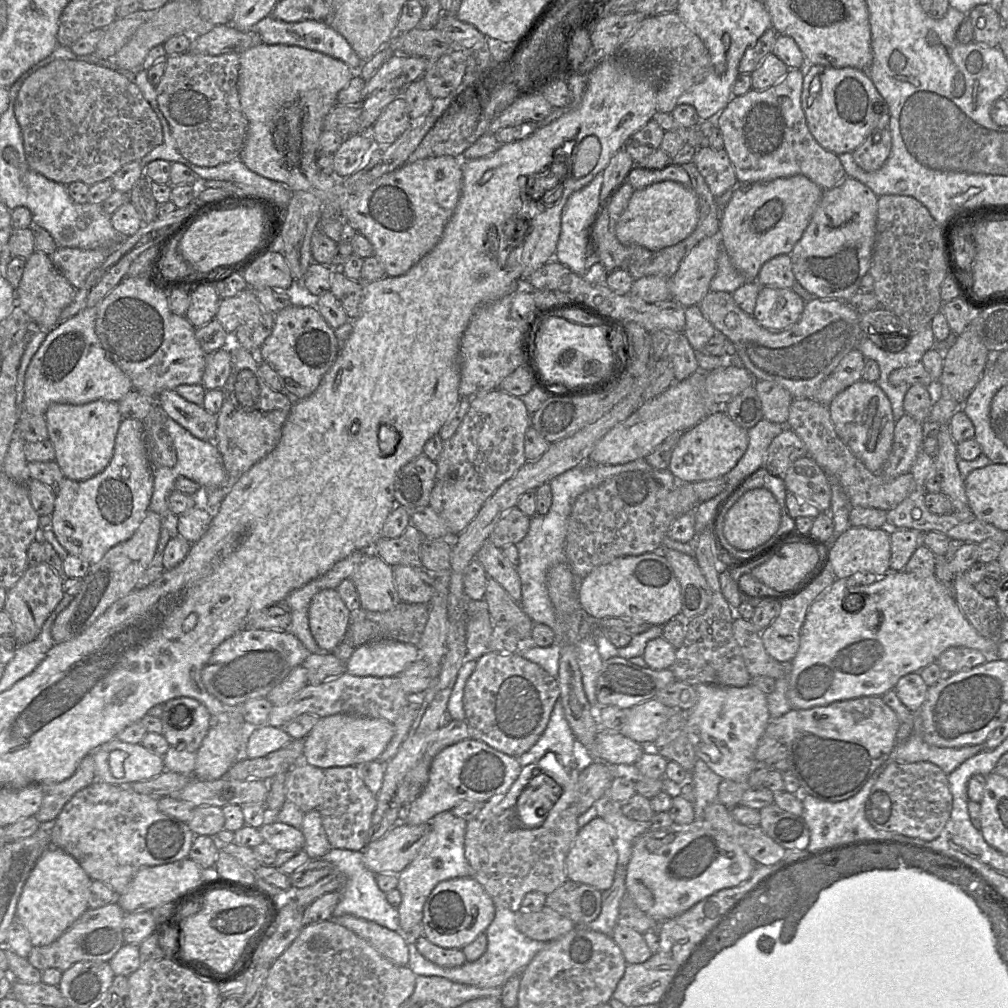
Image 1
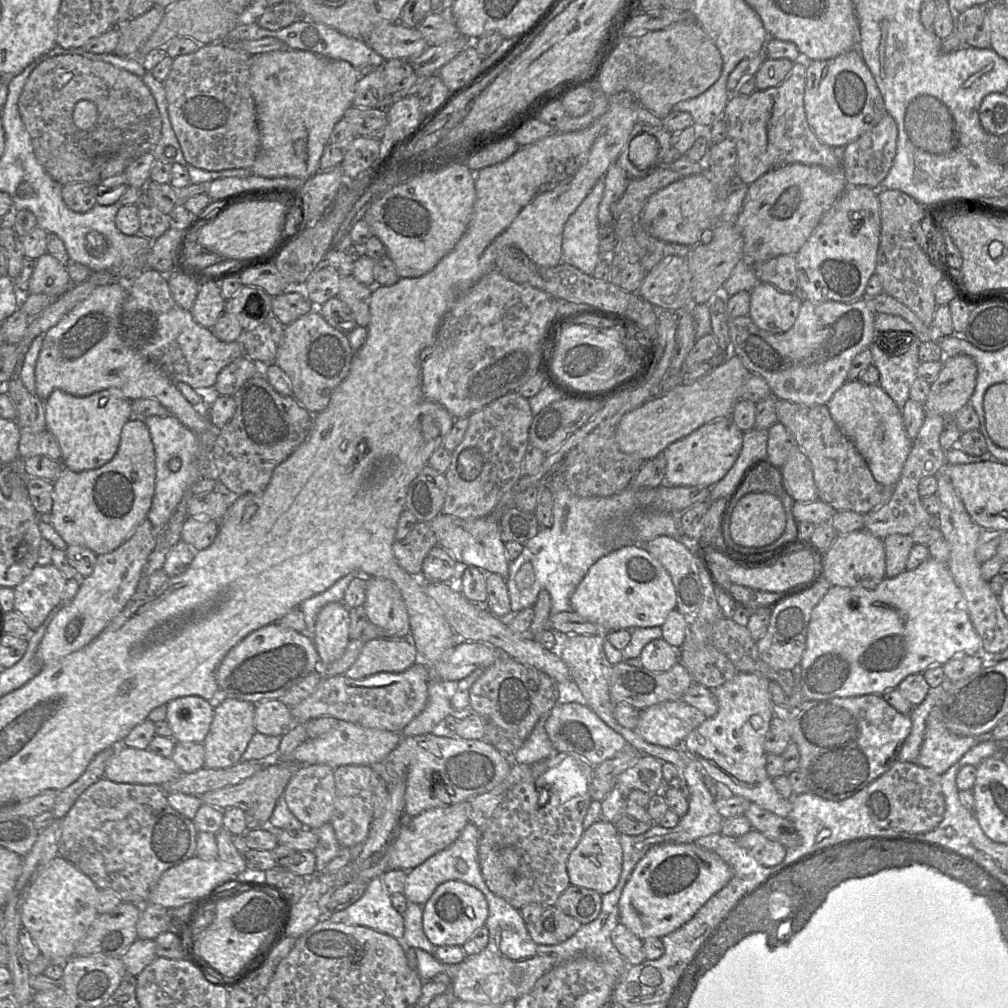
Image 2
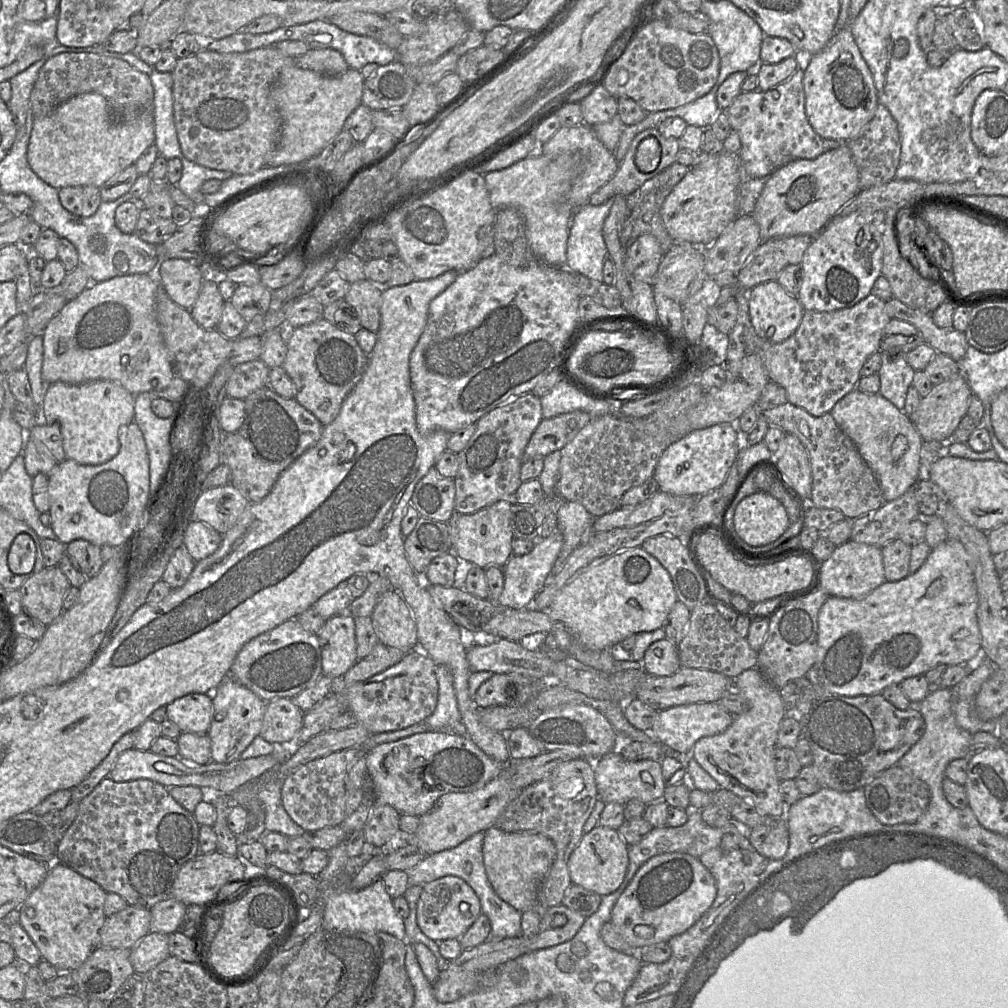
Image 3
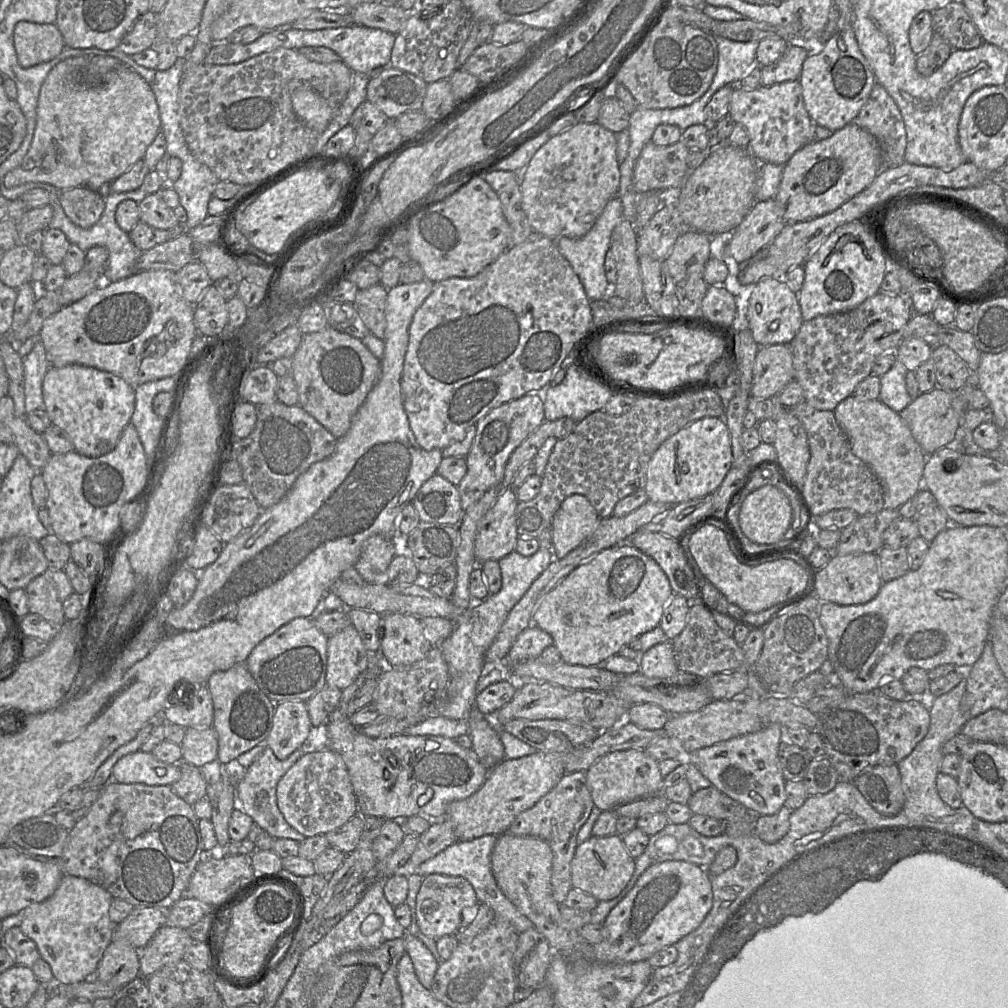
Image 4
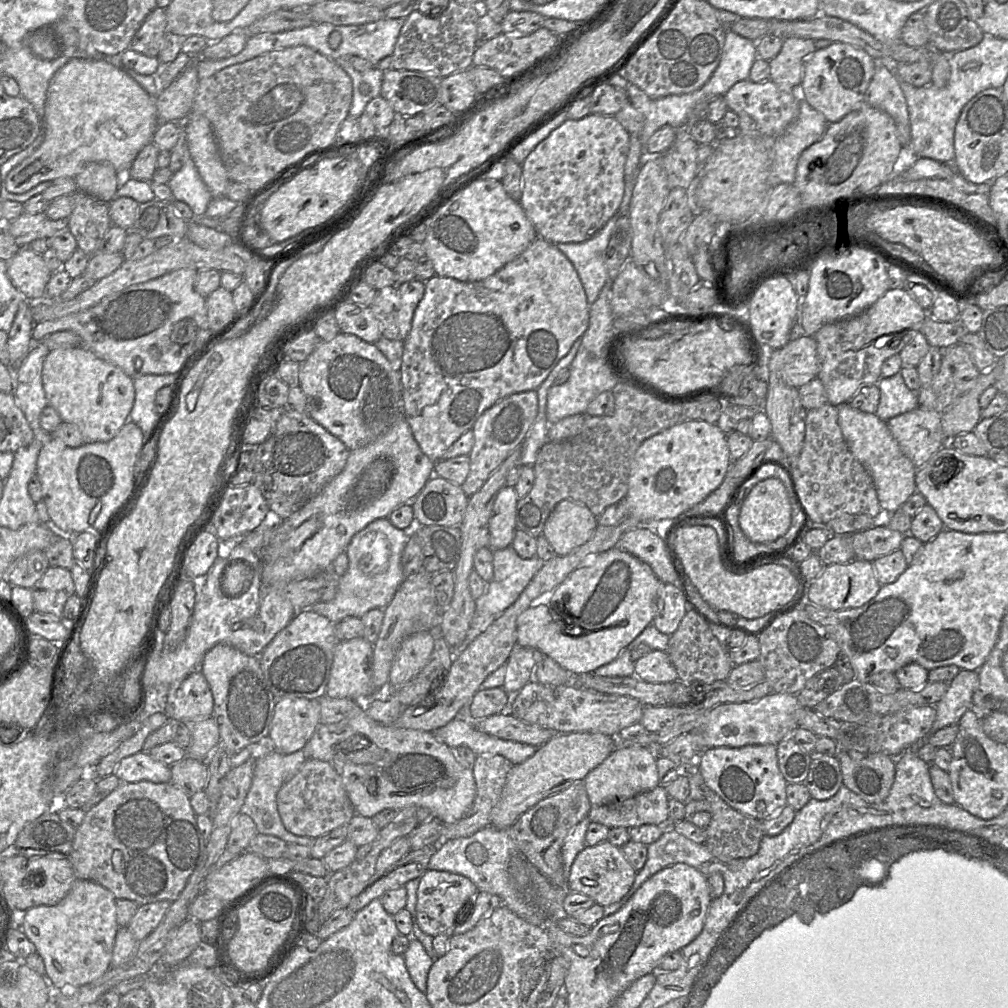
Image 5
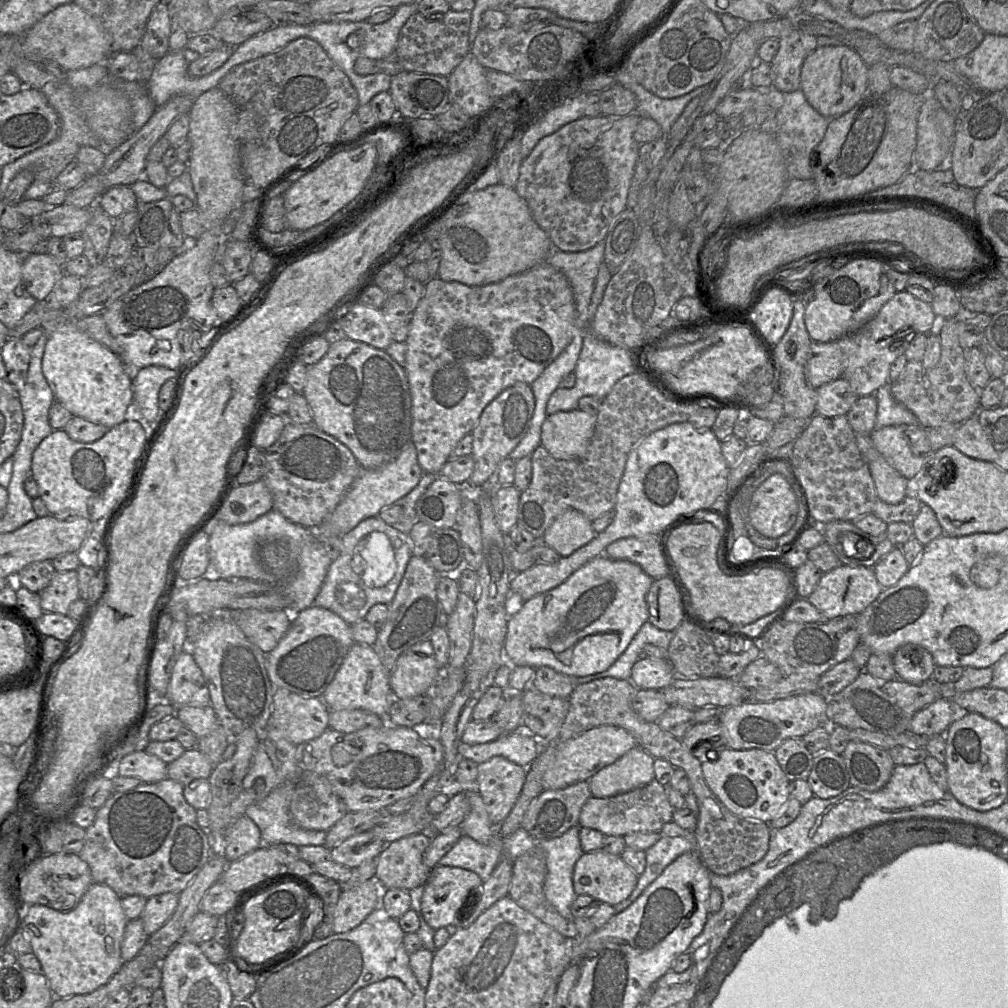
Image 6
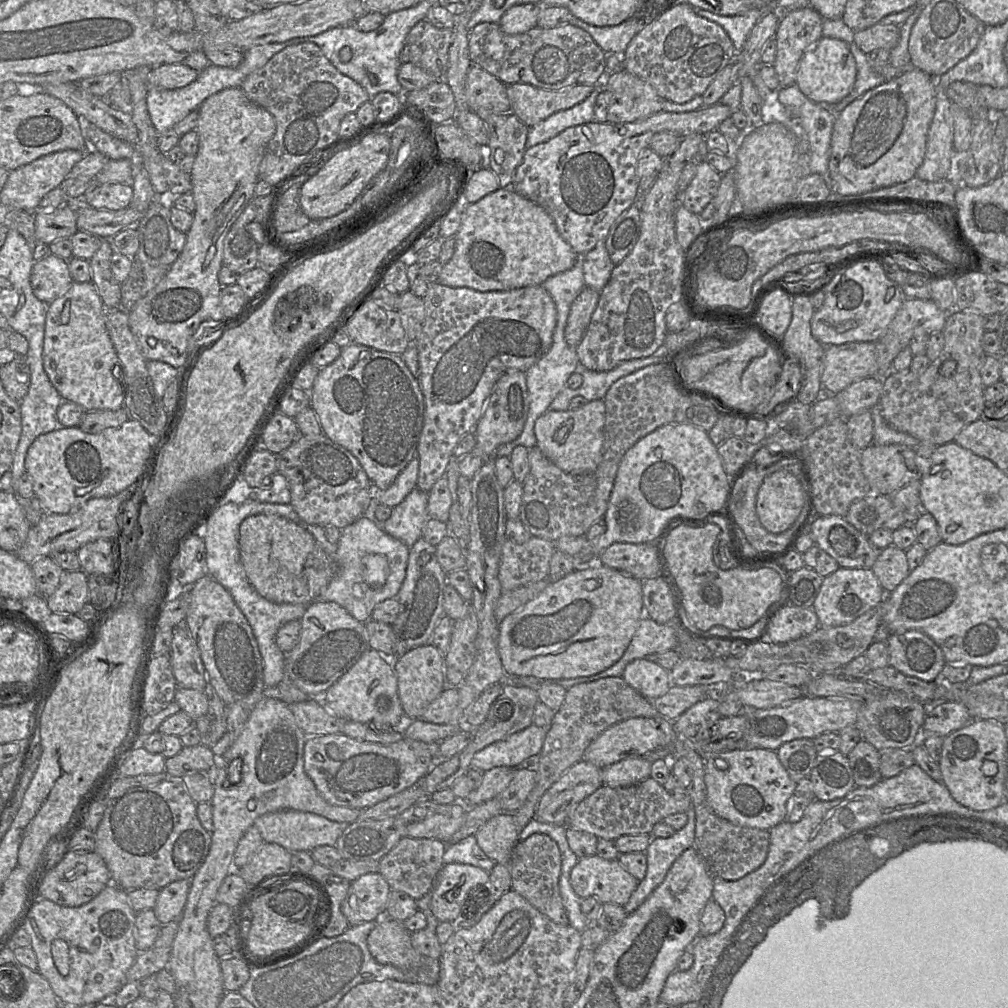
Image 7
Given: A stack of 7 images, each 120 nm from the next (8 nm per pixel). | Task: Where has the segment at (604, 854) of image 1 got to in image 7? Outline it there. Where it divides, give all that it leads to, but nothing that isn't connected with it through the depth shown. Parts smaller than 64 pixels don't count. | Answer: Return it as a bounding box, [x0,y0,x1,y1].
[570,855,639,906]

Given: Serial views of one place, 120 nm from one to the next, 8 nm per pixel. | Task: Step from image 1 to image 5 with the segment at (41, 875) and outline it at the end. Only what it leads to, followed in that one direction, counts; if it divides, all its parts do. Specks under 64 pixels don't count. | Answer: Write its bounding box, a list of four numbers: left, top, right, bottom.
[21,879,119,990]

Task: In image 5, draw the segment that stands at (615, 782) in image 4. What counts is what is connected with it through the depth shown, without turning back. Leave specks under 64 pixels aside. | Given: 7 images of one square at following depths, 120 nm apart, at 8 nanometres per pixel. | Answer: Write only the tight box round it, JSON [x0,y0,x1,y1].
[584,745,659,806]

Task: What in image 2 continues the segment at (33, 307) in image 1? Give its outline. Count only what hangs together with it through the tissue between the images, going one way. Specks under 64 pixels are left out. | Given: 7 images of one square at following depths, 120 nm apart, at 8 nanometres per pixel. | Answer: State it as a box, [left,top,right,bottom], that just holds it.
[26,252,72,297]

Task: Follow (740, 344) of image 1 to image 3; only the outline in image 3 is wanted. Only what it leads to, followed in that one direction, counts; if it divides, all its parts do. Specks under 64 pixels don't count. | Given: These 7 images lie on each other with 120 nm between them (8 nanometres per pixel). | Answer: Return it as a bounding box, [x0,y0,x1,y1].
[742,294,891,416]

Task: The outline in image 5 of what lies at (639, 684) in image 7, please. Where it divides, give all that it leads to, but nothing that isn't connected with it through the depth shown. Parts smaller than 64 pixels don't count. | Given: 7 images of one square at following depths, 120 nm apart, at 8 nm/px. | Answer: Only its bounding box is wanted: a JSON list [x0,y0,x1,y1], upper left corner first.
[635,650,678,683]

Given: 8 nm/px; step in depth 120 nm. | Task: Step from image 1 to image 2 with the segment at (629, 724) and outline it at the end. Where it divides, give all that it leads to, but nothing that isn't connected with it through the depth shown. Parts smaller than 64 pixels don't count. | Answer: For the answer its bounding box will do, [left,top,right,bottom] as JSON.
[635,700,707,748]

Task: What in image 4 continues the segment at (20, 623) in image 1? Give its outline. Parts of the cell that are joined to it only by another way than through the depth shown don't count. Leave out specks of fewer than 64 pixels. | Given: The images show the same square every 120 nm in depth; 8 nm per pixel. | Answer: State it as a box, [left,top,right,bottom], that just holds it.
[25,568,74,627]

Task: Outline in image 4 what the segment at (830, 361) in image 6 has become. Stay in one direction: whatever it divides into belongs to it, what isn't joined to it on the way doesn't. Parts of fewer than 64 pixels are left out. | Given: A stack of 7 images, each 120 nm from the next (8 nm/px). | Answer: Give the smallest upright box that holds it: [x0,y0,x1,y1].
[750,343,794,398]

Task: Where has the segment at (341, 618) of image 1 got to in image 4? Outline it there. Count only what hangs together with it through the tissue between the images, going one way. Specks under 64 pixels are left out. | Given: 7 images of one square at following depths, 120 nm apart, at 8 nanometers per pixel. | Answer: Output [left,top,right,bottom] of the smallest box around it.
[326,625,370,690]

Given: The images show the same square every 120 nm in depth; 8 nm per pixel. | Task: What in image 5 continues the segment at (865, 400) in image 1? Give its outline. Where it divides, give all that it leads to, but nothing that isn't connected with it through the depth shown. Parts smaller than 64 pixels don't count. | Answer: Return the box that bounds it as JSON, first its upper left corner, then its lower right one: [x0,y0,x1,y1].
[836,403,917,514]

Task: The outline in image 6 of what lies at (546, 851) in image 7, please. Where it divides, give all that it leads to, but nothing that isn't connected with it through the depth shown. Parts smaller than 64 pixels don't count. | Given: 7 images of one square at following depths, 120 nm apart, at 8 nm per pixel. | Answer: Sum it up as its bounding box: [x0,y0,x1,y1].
[508,849,578,938]

